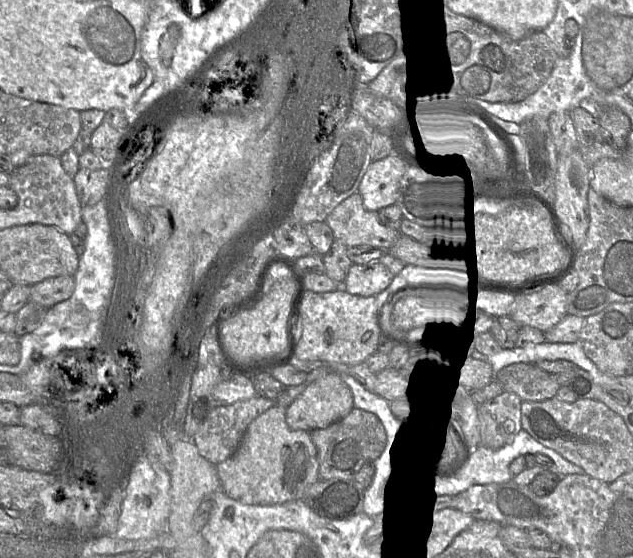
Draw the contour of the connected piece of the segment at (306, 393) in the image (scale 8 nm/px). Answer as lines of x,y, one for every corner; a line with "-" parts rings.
324,372
286,408
286,422
293,430
311,431
325,428
345,417
353,408
353,395
348,385
335,372

